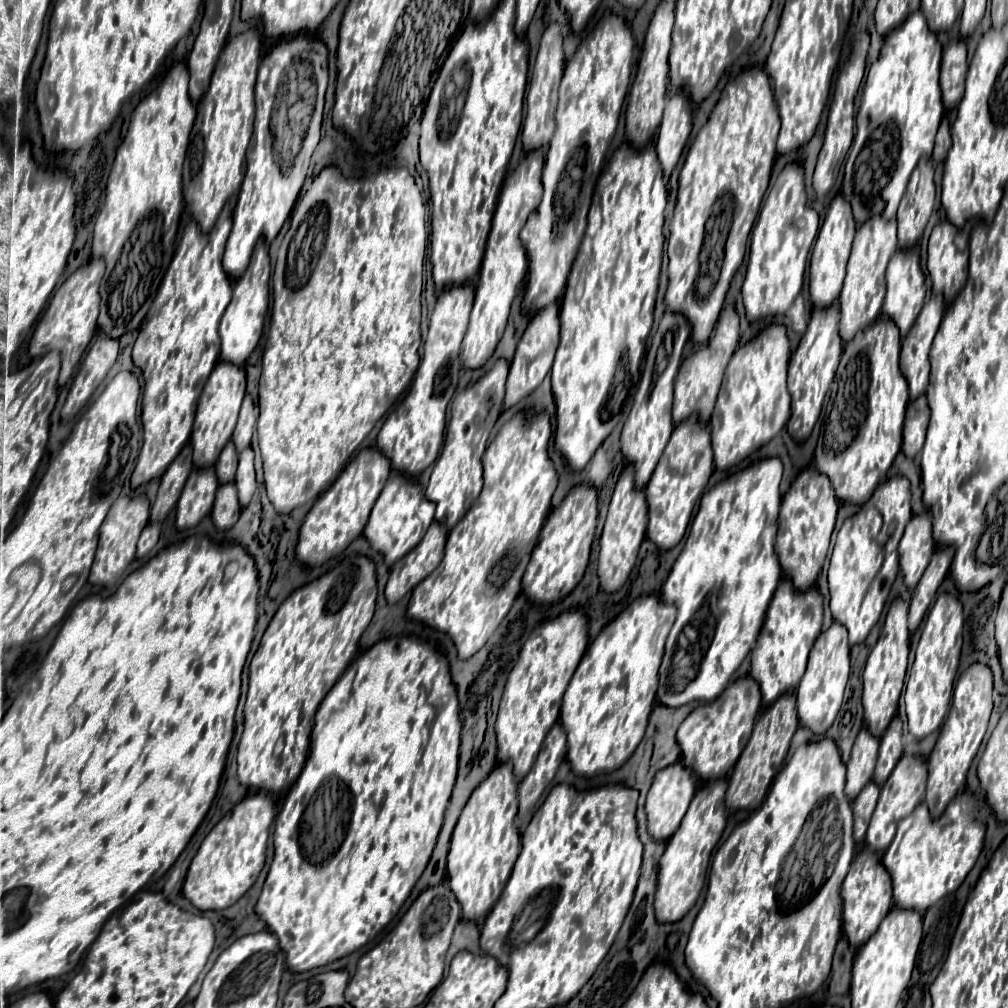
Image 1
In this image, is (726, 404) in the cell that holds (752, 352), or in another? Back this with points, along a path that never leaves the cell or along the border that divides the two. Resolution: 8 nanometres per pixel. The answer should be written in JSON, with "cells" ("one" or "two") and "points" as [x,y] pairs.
{"cells":"one","points":[[734,388],[729,405]]}

